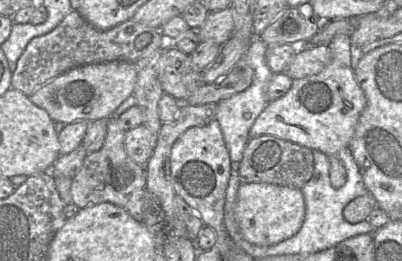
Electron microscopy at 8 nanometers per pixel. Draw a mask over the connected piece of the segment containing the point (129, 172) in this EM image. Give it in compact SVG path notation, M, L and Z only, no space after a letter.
M118 117L108 118L107 134L102 148L88 153L81 169L72 179L72 201L80 209L109 202L126 210L136 221L144 223L146 169L128 156L125 133Z

